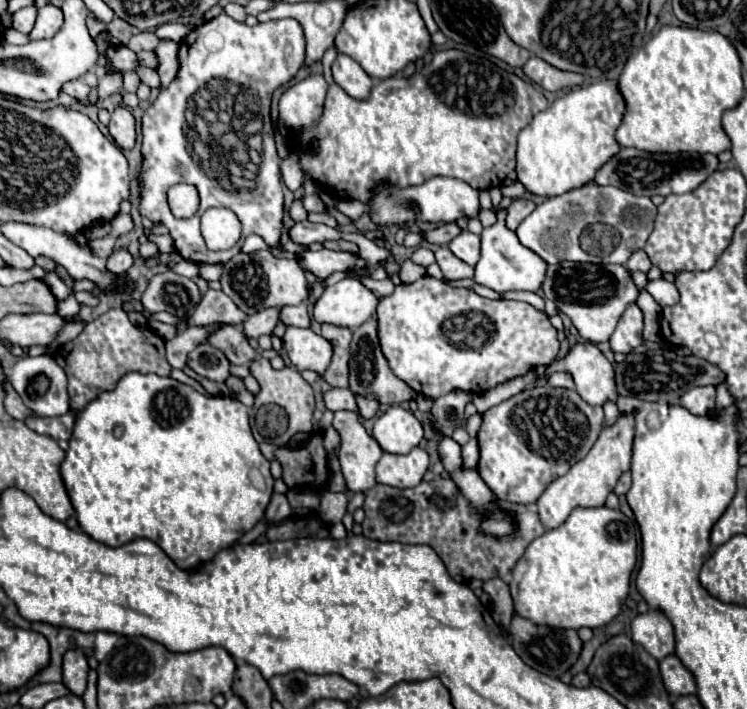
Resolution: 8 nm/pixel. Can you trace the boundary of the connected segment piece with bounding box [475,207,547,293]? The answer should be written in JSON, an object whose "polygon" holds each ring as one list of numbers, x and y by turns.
{"polygon":[[497,207,497,223,481,231,481,259,475,265,475,281,499,293,505,291,537,293,545,279,547,263,543,259,537,259,537,255,533,255,533,251,529,251,527,247,521,247,517,235,505,227,505,211,507,211,505,207]]}

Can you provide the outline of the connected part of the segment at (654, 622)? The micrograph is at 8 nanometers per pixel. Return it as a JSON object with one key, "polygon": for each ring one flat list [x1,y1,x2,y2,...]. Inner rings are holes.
{"polygon":[[649,609,631,621,631,639,633,643,645,647,645,651,649,651,649,655,657,661,675,653,673,625,661,611,655,609]]}

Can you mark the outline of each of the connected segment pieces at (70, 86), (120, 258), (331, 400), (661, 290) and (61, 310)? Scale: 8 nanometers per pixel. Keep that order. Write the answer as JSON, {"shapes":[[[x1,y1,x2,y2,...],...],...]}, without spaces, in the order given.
{"shapes":[[[73,79,73,81,65,83,63,91,65,91,65,93,69,93,69,95,73,95,73,97,75,97,75,99,79,99,79,101,87,101,87,99,89,99,89,91,91,91,91,89,89,89,81,79]],[[115,251,109,259,107,259,107,267,109,271,113,271,113,275,123,275,129,271,129,267,133,265,133,257,127,251]],[[329,389,325,393,325,405,329,411,341,411,341,409,357,411,355,397,349,389]],[[665,279,649,281,645,289,651,293,651,297,653,297,661,307,665,307,665,305,675,305,675,303,679,301,679,291,677,291,677,287,675,287,673,283,665,281]],[[69,295,67,299,63,299,63,301,59,301,59,303,57,303,57,313,59,313,61,317,75,315,75,313,79,313,79,311,81,311,81,305,75,301,75,297,73,297,73,295]]]}

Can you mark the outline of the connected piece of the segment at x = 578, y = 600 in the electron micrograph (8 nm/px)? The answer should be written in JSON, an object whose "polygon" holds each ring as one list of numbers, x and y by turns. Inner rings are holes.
{"polygon":[[575,507,569,519,545,535,537,537,517,561,513,569,513,579,509,583,515,611,531,619,535,625,549,625,561,629,579,629,579,627,601,627,615,619,627,599,631,571,637,563,637,535,633,523,619,511,609,507],[615,525,617,531,609,527]]}

